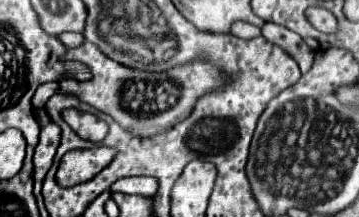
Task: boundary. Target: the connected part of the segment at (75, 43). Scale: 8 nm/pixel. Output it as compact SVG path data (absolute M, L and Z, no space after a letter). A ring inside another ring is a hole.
M65 32L59 36L61 42L67 46L67 48L79 48L83 42L85 42L85 36L83 34L77 34L77 32Z

